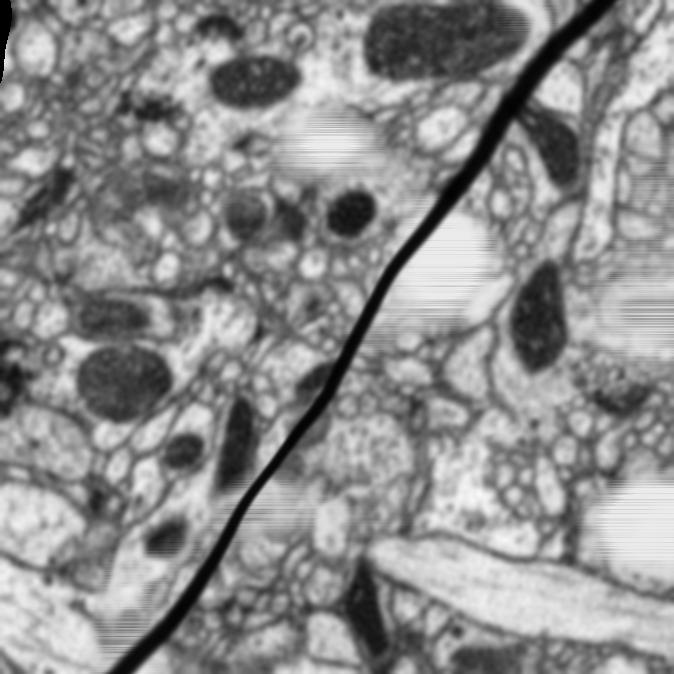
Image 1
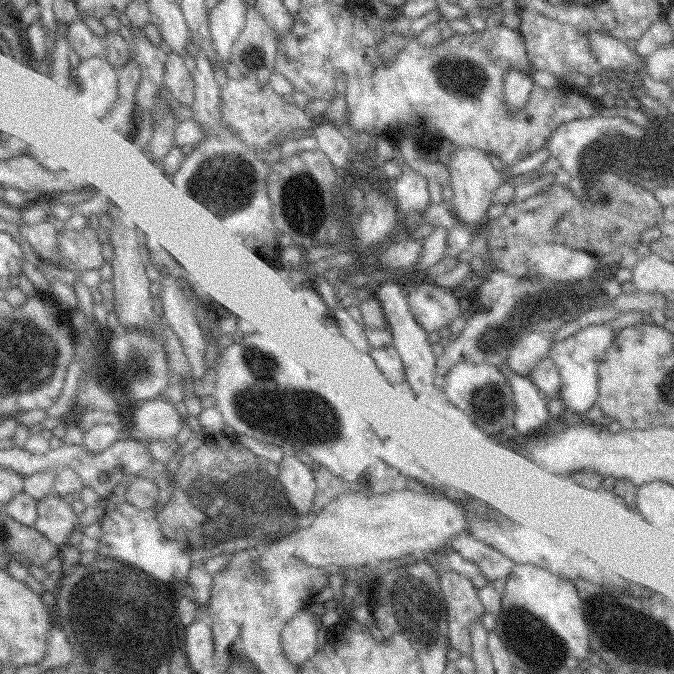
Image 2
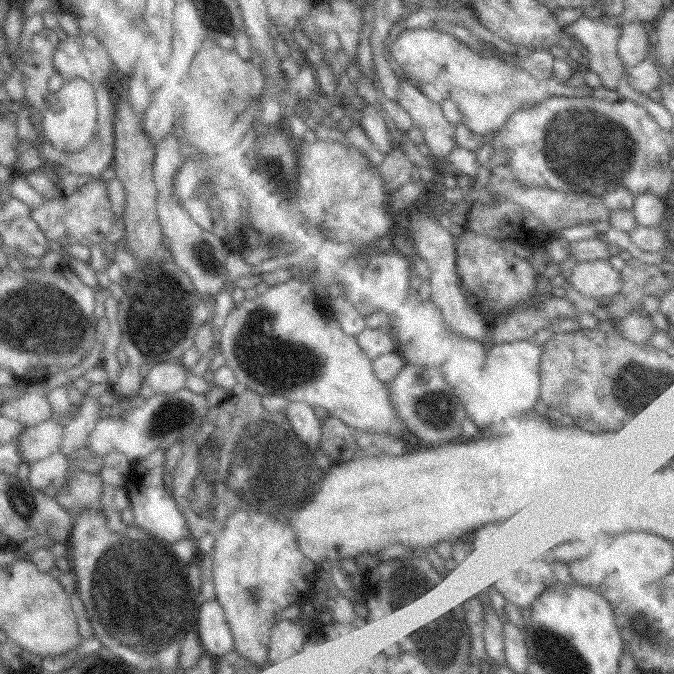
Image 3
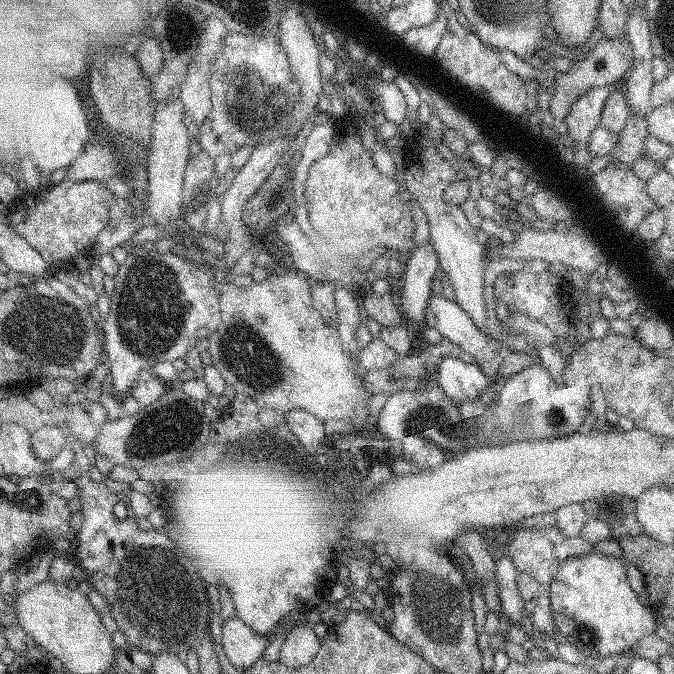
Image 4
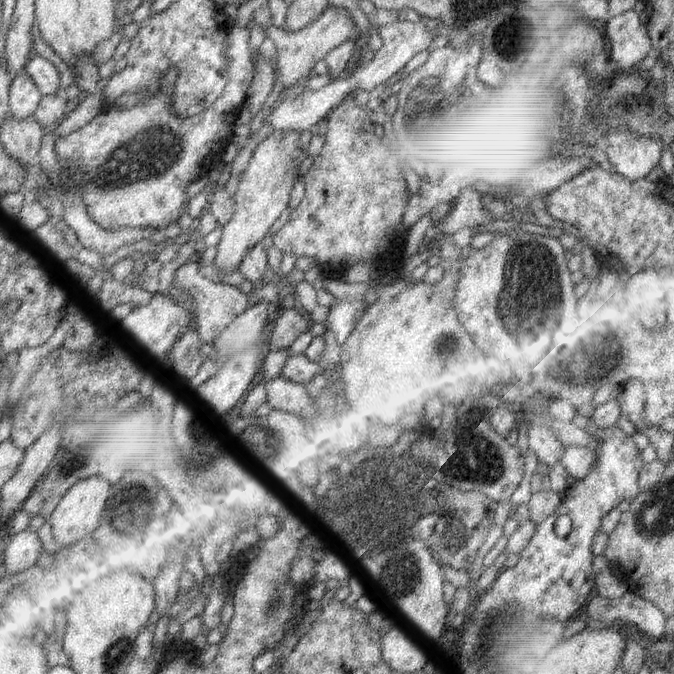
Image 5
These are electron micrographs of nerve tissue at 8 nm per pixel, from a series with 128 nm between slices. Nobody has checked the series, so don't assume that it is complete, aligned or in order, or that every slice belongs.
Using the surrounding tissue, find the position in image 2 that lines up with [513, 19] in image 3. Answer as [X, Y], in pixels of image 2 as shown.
[546, 50]

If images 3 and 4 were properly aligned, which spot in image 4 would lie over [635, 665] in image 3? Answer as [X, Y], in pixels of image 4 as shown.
[648, 621]

